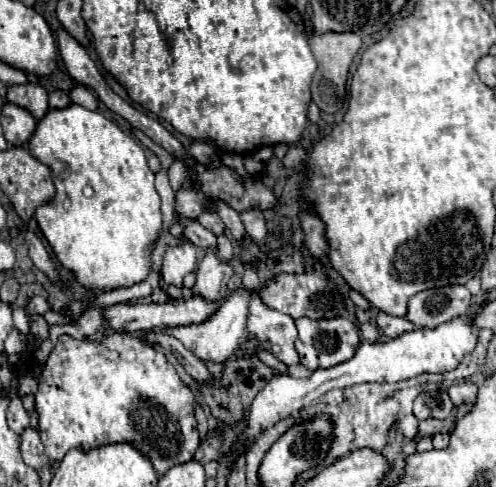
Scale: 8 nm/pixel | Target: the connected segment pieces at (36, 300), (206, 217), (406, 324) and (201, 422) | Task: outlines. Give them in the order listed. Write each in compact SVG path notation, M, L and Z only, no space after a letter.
M33 296L25 310L27 310L27 314L31 314L31 312L35 312L35 314L45 314L47 310L51 310L51 304L49 304L47 298L43 298L43 296Z
M203 210L203 212L197 216L197 222L199 222L201 226L209 228L209 230L215 232L215 234L225 232L225 224L223 224L223 222L219 220L219 216L217 216L215 212L211 212L211 210Z
M379 312L377 324L379 324L379 328L383 330L383 334L389 336L389 338L397 338L397 336L401 336L401 334L405 334L405 332L411 332L411 330L415 328L407 318L389 316L389 314L385 314L385 312Z
M199 404L195 406L194 413L195 413L195 418L197 420L197 429L199 431L200 439L202 441L203 438L205 438L205 436L207 435L207 432L209 430L208 418L206 416L204 409Z

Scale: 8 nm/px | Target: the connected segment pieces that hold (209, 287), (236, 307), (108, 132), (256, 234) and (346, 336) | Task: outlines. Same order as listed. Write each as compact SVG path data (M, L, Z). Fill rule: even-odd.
M205 248L203 258L197 266L197 284L193 288L195 294L205 296L207 300L219 300L227 296L227 282L233 276L233 266L227 260L217 256L217 248Z
M235 290L227 296L227 300L221 304L219 312L215 312L215 316L211 316L211 320L203 322L203 324L191 324L191 326L177 326L177 328L167 328L169 334L173 334L177 340L181 340L181 344L191 350L195 354L195 358L203 360L203 362L215 362L215 364L223 364L227 362L235 348L239 346L239 338L247 334L245 330L245 320L247 320L247 302L249 296L245 290Z
M71 104L67 108L49 108L37 122L37 130L33 132L27 150L51 168L55 196L41 204L35 210L35 216L59 262L69 268L85 288L113 290L145 280L151 272L147 248L155 242L161 228L161 198L153 188L155 174L149 170L143 147L135 137L99 112Z
M251 208L251 210L243 210L241 212L241 220L243 220L243 226L247 230L247 234L257 240L257 242L263 242L265 236L267 236L267 228L265 228L265 218L261 214L259 208Z
M335 318L335 320L297 320L295 322L299 330L299 340L295 342L301 364L307 366L309 370L319 370L319 368L333 368L341 362L351 360L351 356L357 352L361 344L361 336L357 326L347 320L347 318Z

